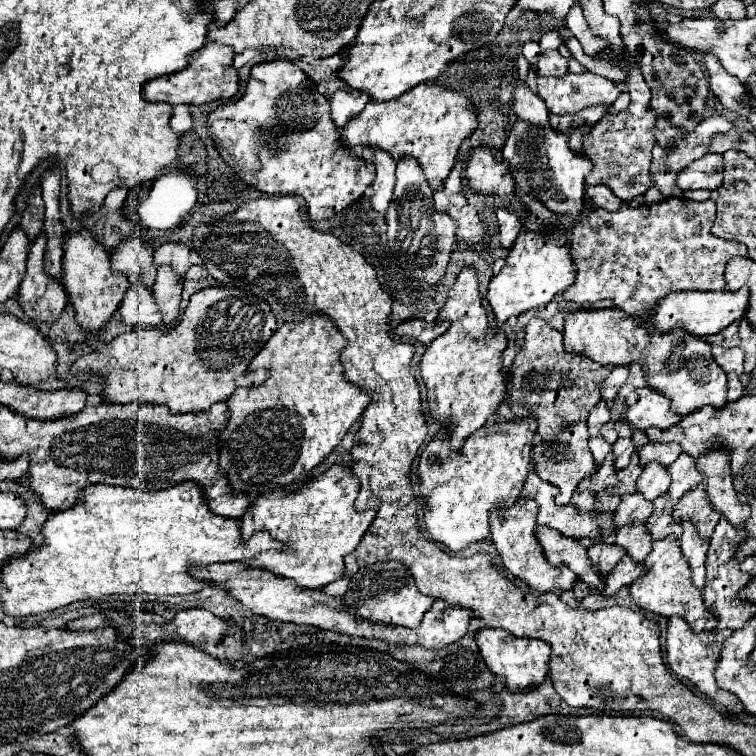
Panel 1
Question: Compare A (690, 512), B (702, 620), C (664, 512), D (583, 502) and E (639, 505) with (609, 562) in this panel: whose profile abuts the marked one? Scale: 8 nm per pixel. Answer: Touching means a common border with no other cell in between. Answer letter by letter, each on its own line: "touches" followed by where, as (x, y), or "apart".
A: apart
B: apart
C: apart
D: apart
E: apart

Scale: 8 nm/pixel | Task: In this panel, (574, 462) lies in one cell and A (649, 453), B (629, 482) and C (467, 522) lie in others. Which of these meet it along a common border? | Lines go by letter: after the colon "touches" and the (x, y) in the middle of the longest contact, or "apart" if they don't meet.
A: apart
B: apart
C: touches (532, 441)

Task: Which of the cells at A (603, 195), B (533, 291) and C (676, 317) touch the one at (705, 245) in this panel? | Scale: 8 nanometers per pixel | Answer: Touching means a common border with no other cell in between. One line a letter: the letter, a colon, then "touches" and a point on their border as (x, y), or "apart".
A: touches (609, 210)
B: touches (573, 261)
C: touches (686, 290)

